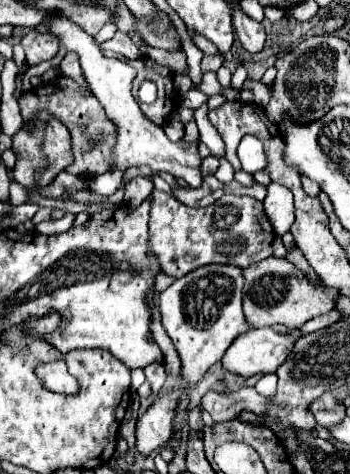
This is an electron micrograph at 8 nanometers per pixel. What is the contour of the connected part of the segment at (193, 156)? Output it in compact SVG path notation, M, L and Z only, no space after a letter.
M49 19L47 21L53 27L53 33L61 39L65 49L75 51L81 61L83 77L91 89L91 93L99 99L99 103L105 107L109 119L117 125L117 145L113 151L113 159L117 169L129 169L133 165L149 165L153 173L165 171L175 177L181 177L191 188L198 188L202 184L200 166L203 157L199 155L199 141L185 143L185 141L169 141L165 131L141 115L141 109L137 101L131 95L131 83L135 79L135 69L119 59L107 59L103 57L99 45L91 35L85 31L79 31L79 27L71 27L67 19Z

